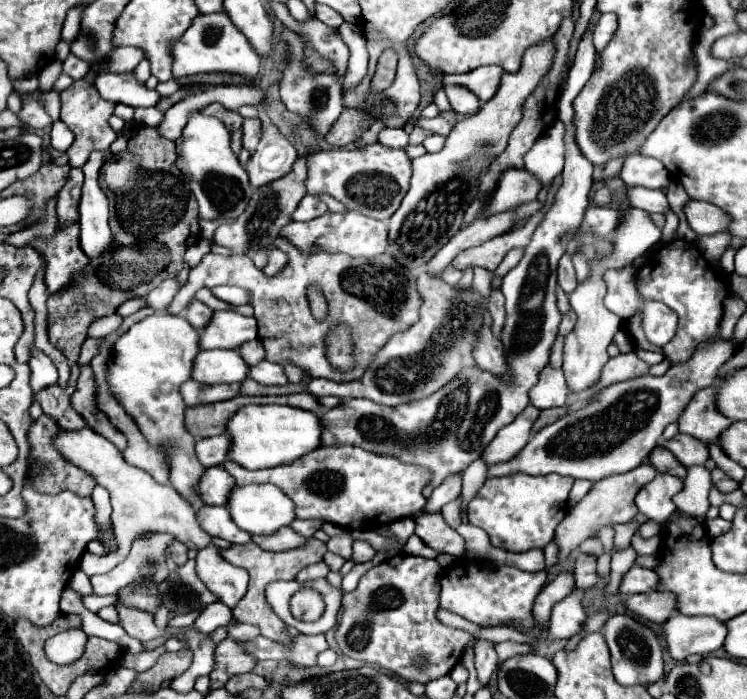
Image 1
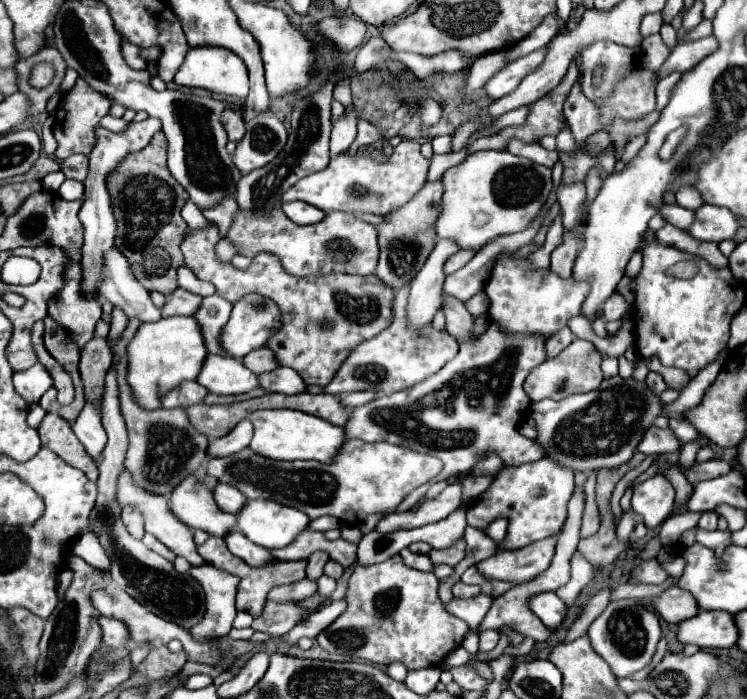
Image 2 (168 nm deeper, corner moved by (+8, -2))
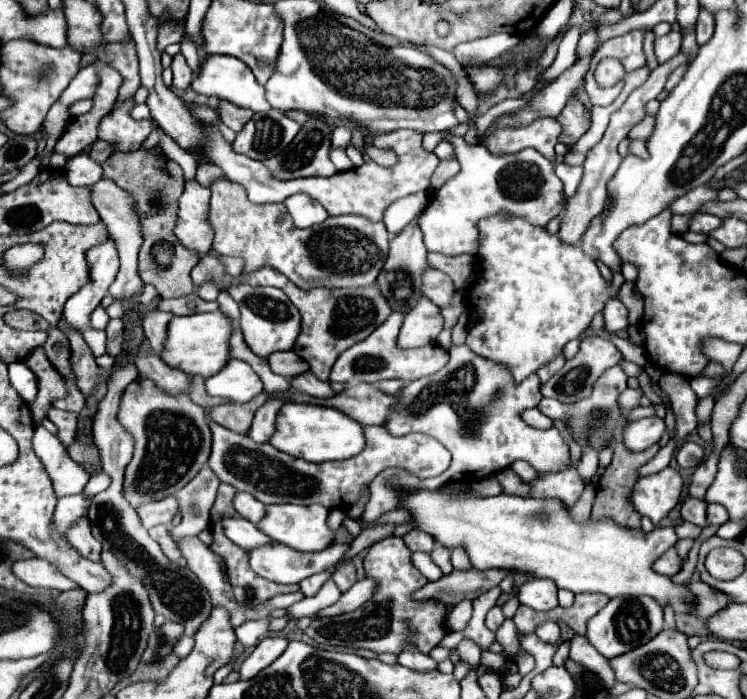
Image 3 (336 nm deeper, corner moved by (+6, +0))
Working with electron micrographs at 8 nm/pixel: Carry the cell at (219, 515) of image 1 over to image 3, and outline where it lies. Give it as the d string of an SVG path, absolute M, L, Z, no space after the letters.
M272 542L272 544L264 544L264 546L248 550L248 556L250 556L250 566L258 576L272 580L272 582L280 582L280 584L298 584L314 572L332 570L334 562L338 564L346 556L348 550L350 550L350 544L336 542L334 546L328 546L328 550L322 550L322 552L300 552L300 550L288 548L286 544Z

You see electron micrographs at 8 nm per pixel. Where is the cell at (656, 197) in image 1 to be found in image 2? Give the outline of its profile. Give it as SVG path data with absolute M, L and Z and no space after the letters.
M664 204L660 208L660 214L664 216L666 222L670 222L672 226L680 228L680 230L688 230L690 224L696 220L694 216L694 210L688 210L688 208L682 208L682 206L672 206L672 204Z

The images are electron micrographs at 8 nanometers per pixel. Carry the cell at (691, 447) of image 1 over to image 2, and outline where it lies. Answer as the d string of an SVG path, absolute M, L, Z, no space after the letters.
M652 426L652 428L648 428L648 432L644 432L644 436L638 444L638 450L642 454L666 454L666 452L680 450L680 442L670 428L662 430L658 426Z

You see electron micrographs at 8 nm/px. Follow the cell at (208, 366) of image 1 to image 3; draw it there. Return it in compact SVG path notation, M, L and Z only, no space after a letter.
M230 358L220 372L206 378L206 392L230 402L248 402L262 392L262 380L246 362Z

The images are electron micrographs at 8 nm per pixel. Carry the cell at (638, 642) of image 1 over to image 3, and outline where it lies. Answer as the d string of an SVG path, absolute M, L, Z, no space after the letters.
M618 596L618 598L612 598L596 616L590 618L586 638L602 656L616 658L616 656L622 656L622 654L634 650L636 646L650 642L662 630L664 630L662 606L654 598L650 598L650 596Z

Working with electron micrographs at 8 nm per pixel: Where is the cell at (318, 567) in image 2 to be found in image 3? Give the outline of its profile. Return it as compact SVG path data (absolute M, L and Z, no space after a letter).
M328 570L318 572L318 574L312 574L310 578L306 578L306 580L300 582L300 590L304 592L304 596L314 596L328 578L330 578L330 572Z

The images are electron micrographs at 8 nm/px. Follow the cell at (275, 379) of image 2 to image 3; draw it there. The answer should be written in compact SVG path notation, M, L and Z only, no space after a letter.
M304 372L304 374L298 374L298 376L290 378L290 386L292 386L292 390L306 392L306 394L310 394L314 398L330 398L330 396L334 396L330 384L328 382L320 382L310 372Z

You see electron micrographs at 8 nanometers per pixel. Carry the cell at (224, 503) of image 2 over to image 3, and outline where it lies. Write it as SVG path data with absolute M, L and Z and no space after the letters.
M240 492L240 494L236 494L234 496L234 510L242 516L242 518L246 518L246 520L250 520L250 522L258 522L258 518L262 518L262 514L264 514L264 504L262 502L258 502L258 500L254 500L250 494L246 494L246 492Z

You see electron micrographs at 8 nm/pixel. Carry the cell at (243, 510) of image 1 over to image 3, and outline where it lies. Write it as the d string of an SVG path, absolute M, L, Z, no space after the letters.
M274 504L266 506L264 518L256 524L258 530L262 530L266 536L270 536L274 542L286 544L294 550L302 552L320 552L330 546L334 540L334 532L326 526L328 510L322 506L296 506L296 504Z

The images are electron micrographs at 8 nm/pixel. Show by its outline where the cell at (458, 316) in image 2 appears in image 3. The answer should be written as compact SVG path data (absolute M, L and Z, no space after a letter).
M428 268L426 274L422 276L422 292L440 308L446 308L452 304L452 298L456 294L456 286L454 282L442 274L440 270Z

